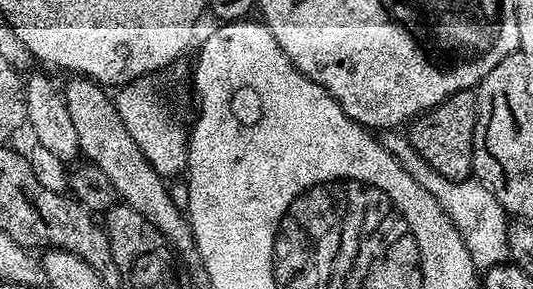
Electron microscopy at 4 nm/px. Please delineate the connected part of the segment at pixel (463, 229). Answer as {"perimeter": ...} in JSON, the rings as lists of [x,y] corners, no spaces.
{"perimeter":[[[387,130],[380,133],[379,139],[387,152],[398,160],[405,172],[416,180],[417,184],[429,191],[441,204],[458,234],[465,240],[465,248],[476,269],[487,271],[495,266],[504,265],[510,254],[508,252],[509,218],[500,201],[483,182],[476,178],[451,179],[441,176],[415,148],[410,137],[399,130]]]}

